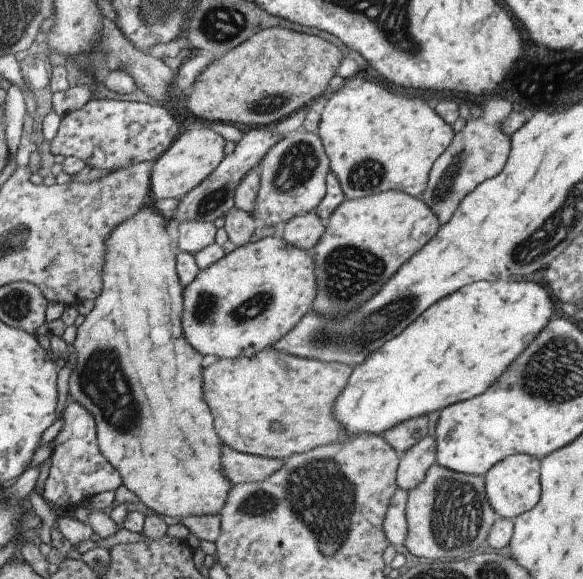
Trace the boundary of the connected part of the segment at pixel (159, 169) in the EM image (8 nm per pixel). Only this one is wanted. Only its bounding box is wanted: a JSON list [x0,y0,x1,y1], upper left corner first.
[149,125,226,199]

